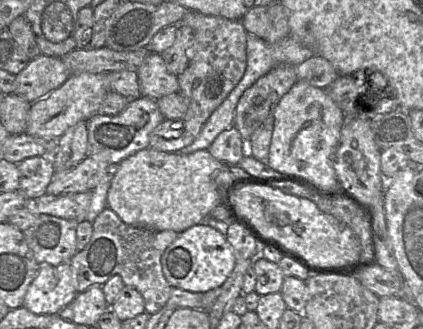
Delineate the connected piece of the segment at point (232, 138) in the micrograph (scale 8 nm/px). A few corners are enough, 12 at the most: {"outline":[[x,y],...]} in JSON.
{"outline":[[236,127],[221,132],[208,151],[238,165],[248,147]]}

